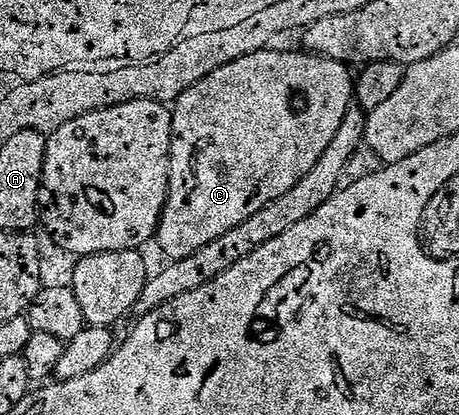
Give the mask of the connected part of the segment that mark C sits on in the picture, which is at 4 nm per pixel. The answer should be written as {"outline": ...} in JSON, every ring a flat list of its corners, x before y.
{"outline":[[302,49,270,50,253,51,217,67,173,104,170,192,156,236,167,260,192,257,216,237,224,237,228,229,248,221,252,213,260,213,260,209,288,193,324,157,324,149,332,145,332,137,352,110,356,79,347,64]]}

